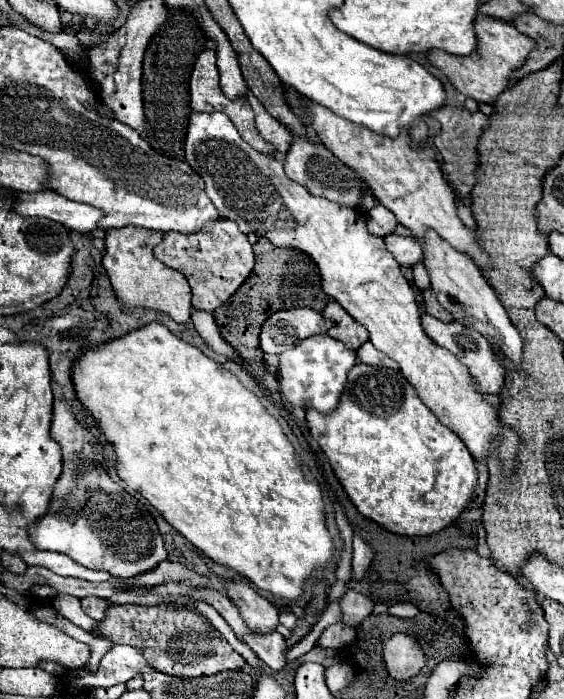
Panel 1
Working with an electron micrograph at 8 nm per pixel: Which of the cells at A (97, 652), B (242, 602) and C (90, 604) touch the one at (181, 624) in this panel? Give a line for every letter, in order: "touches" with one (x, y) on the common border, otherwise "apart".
A: touches (100, 637)
B: apart
C: touches (105, 613)

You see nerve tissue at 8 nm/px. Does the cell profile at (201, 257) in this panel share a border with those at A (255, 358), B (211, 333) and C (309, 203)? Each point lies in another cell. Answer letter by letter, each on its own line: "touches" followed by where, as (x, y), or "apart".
A: touches (246, 278)
B: touches (202, 310)
C: touches (234, 223)

